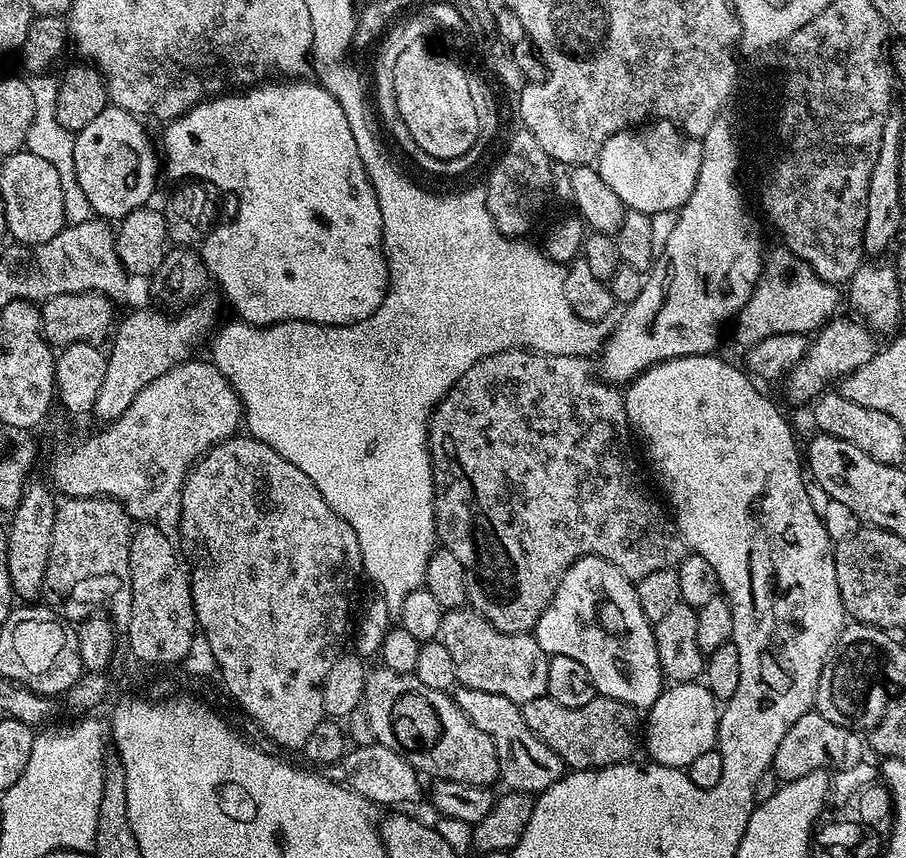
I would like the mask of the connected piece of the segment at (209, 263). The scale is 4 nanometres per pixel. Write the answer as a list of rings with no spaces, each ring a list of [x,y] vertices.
[[[304,78],[280,82],[284,84],[261,82],[249,87],[243,94],[217,94],[203,100],[201,104],[195,104],[186,114],[163,125],[162,156],[166,161],[166,172],[173,176],[173,181],[195,178],[207,182],[213,189],[221,188],[224,192],[233,192],[236,195],[236,217],[229,224],[221,223],[204,239],[202,255],[209,277],[224,291],[225,298],[236,311],[233,313],[245,324],[277,324],[283,320],[309,320],[315,324],[353,324],[374,314],[388,292],[388,257],[384,254],[382,210],[378,210],[378,198],[362,166],[362,158],[358,158],[354,134],[350,134],[350,126],[346,122],[346,114],[342,114],[342,106],[338,106],[338,102],[320,83],[307,84],[308,82]]]

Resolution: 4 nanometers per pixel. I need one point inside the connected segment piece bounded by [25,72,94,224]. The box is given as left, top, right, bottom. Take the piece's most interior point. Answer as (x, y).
(47, 138)

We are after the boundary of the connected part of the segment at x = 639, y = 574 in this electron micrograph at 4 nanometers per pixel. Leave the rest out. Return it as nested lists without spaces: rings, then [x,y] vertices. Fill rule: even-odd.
[[[513,350],[474,362],[474,366],[470,366],[470,370],[466,370],[466,374],[462,374],[462,378],[454,382],[452,389],[436,405],[436,411],[428,421],[428,453],[432,456],[434,514],[439,543],[443,551],[454,554],[454,558],[462,562],[466,600],[472,611],[503,632],[531,633],[546,606],[550,606],[562,574],[566,574],[566,570],[570,570],[570,566],[580,556],[602,558],[618,566],[626,579],[635,582],[646,578],[646,574],[654,574],[654,570],[676,568],[686,555],[684,537],[677,532],[665,505],[656,501],[655,494],[648,489],[648,484],[640,473],[641,461],[634,447],[624,393],[619,387],[601,378],[593,361],[587,356],[547,356],[531,350]]]

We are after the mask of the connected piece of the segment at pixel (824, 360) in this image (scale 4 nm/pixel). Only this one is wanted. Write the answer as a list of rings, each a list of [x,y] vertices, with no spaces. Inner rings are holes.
[[[837,314],[819,329],[811,337],[808,352],[802,358],[802,362],[798,362],[798,366],[794,366],[792,373],[786,377],[788,396],[794,403],[807,405],[815,401],[829,386],[835,385],[845,376],[854,374],[858,366],[866,366],[866,362],[870,362],[870,358],[876,356],[878,343],[876,344],[877,337],[872,329],[859,319],[848,316]]]

